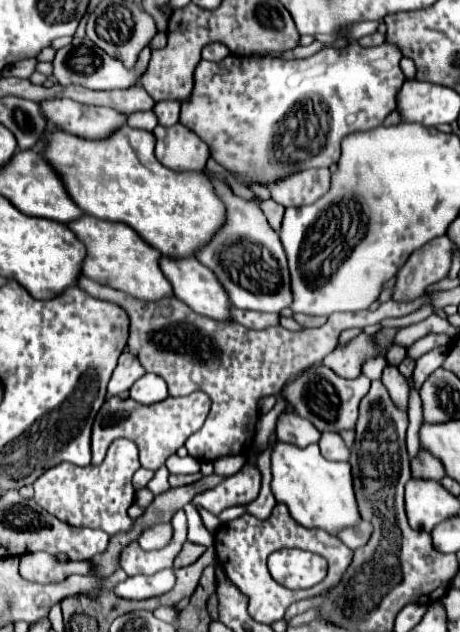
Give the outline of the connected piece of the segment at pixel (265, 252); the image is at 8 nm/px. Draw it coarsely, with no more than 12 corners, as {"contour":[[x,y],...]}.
{"contour":[[207,176],[225,224],[195,254],[231,304],[291,304],[279,234],[255,202]]}

